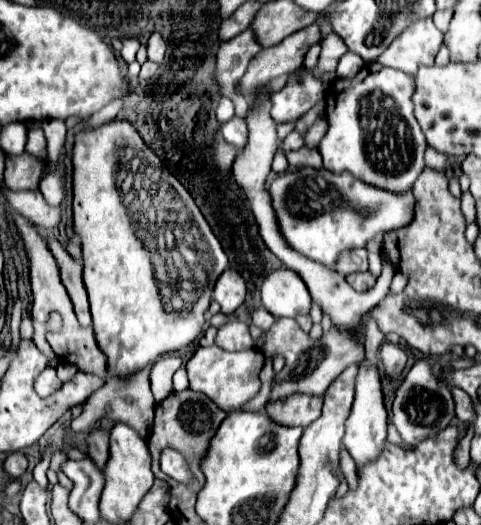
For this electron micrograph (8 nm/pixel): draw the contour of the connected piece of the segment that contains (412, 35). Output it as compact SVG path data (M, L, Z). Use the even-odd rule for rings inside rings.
M432 18L410 24L378 62L398 68L410 76L416 76L418 68L434 66L434 58L442 46L442 32L434 26Z

